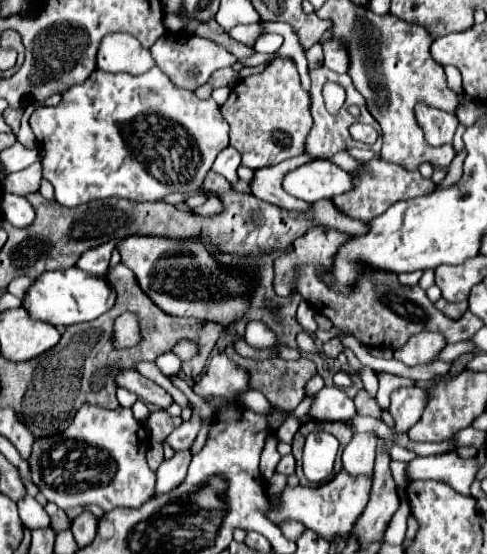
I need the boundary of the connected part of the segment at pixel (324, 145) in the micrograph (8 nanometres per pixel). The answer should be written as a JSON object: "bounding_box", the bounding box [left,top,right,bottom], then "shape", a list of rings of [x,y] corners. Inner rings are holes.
{"bounding_box":[305,66,382,160],"shape":[[[325,66],[309,70],[309,76],[311,76],[311,116],[313,116],[313,128],[311,128],[309,136],[307,136],[305,152],[309,152],[309,156],[311,156],[313,160],[323,160],[323,158],[327,160],[327,158],[331,158],[331,156],[337,154],[337,152],[343,152],[343,150],[349,150],[349,148],[357,148],[357,146],[361,146],[361,144],[355,142],[355,140],[351,138],[351,134],[349,134],[349,126],[355,124],[355,122],[369,122],[371,126],[378,128],[379,137],[377,138],[377,142],[371,146],[371,150],[379,154],[379,150],[382,148],[380,126],[377,124],[377,120],[369,114],[369,110],[367,110],[367,106],[365,106],[365,98],[355,90],[355,86],[353,86],[353,82],[351,82],[351,76],[349,76],[349,74],[335,74],[335,72],[331,72],[329,68],[325,68]],[[329,80],[339,82],[339,84],[345,88],[345,92],[347,92],[347,102],[343,104],[343,108],[339,110],[339,114],[327,114],[325,104],[323,104],[321,88],[323,88],[323,84],[329,82]],[[349,104],[357,104],[357,106],[361,108],[361,116],[359,116],[359,118],[353,118],[353,116],[347,112],[347,106],[349,106]]]}

